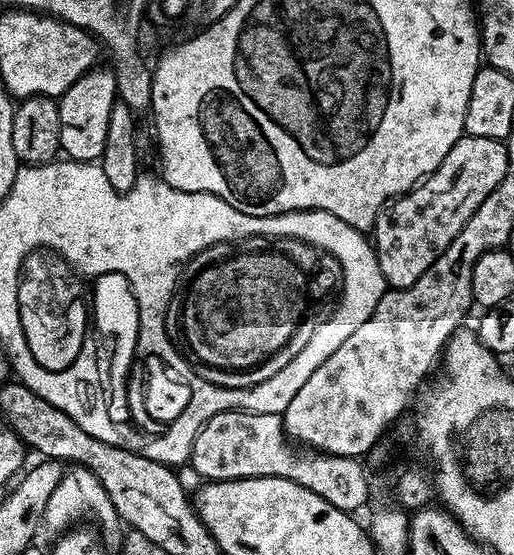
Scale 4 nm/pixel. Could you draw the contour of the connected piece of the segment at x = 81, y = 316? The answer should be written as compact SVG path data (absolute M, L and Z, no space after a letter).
M34 244L23 252L17 276L16 312L20 318L21 334L28 352L37 365L61 372L73 365L75 356L85 346L83 338L89 331L89 299L83 296L84 278L64 252L52 244Z

